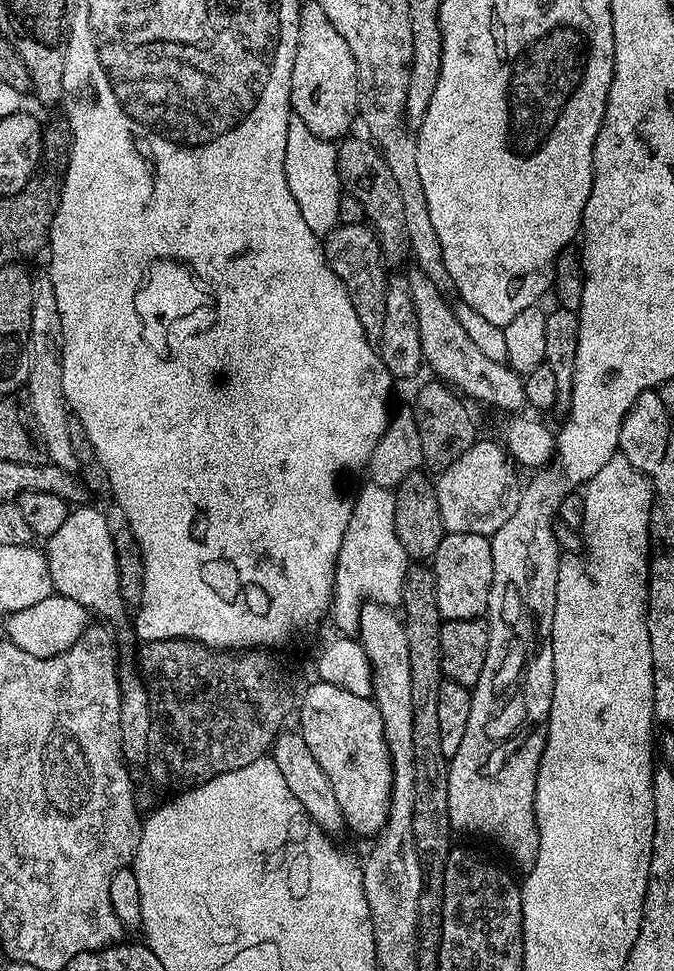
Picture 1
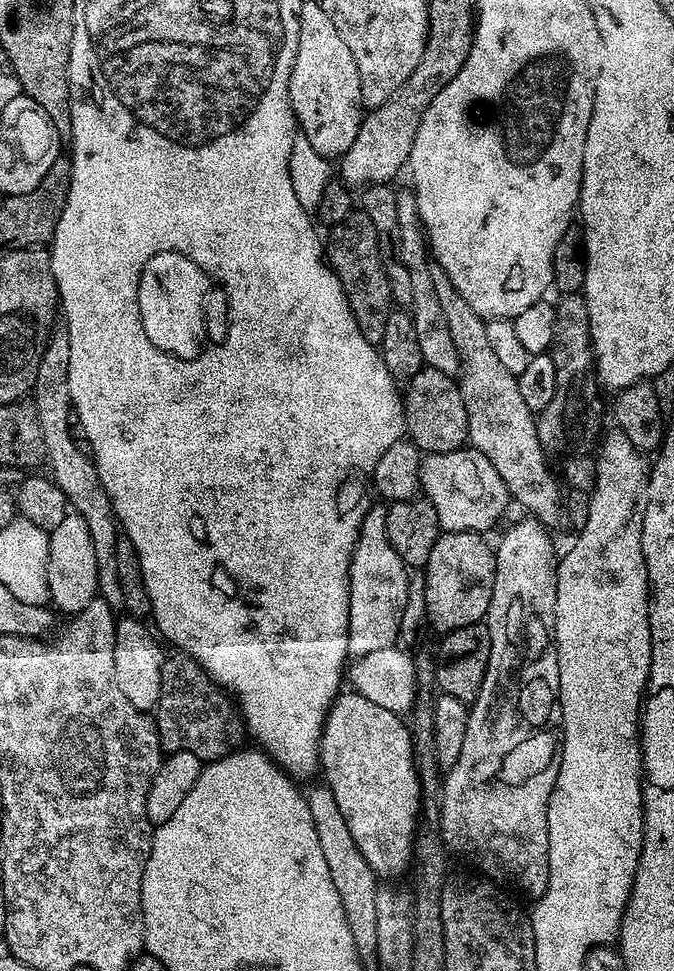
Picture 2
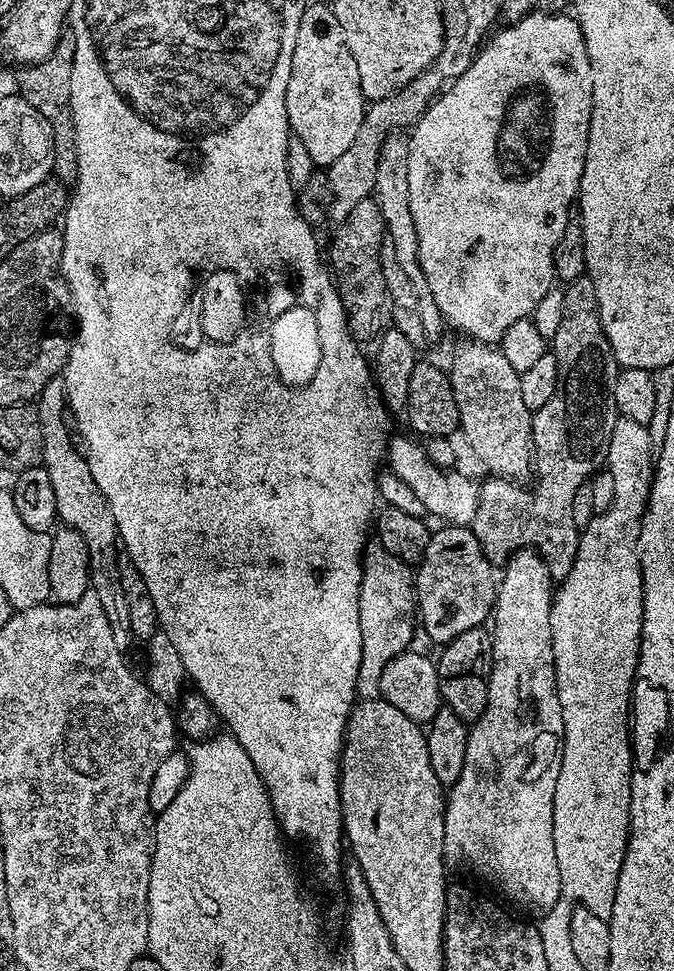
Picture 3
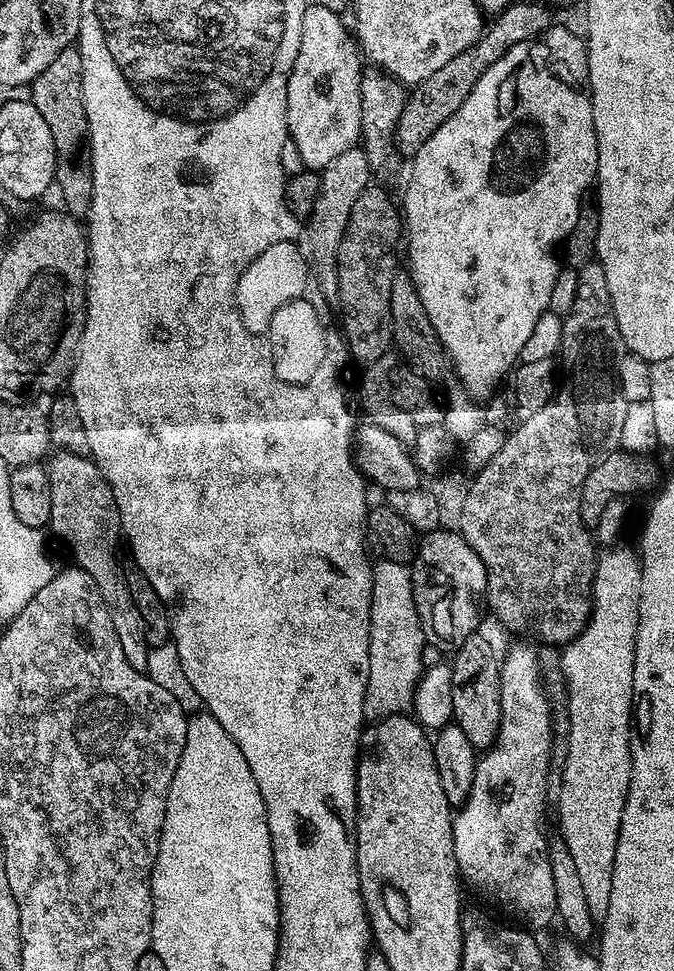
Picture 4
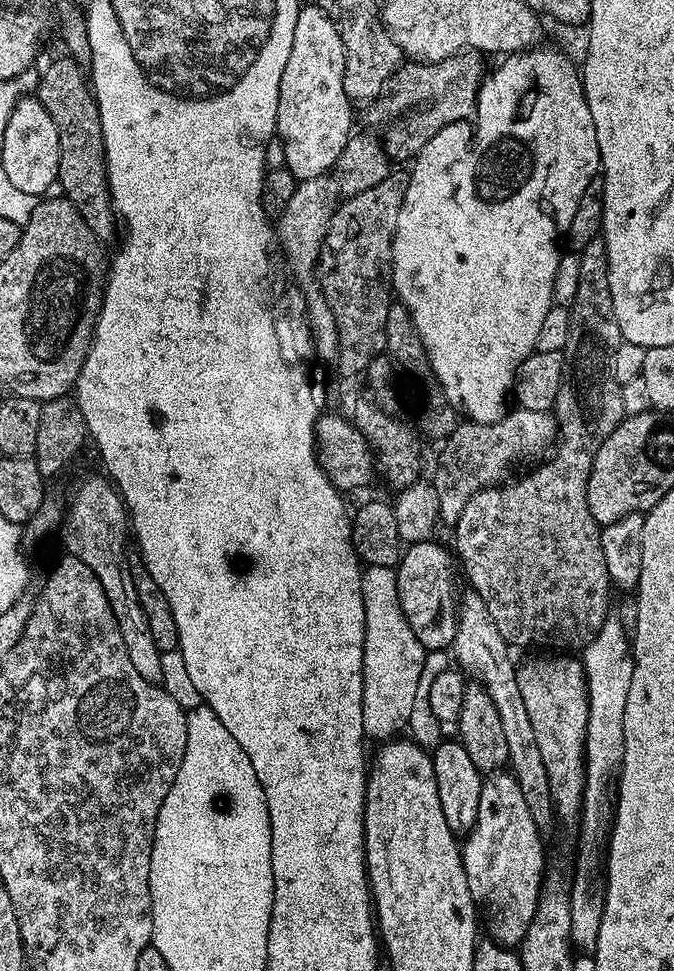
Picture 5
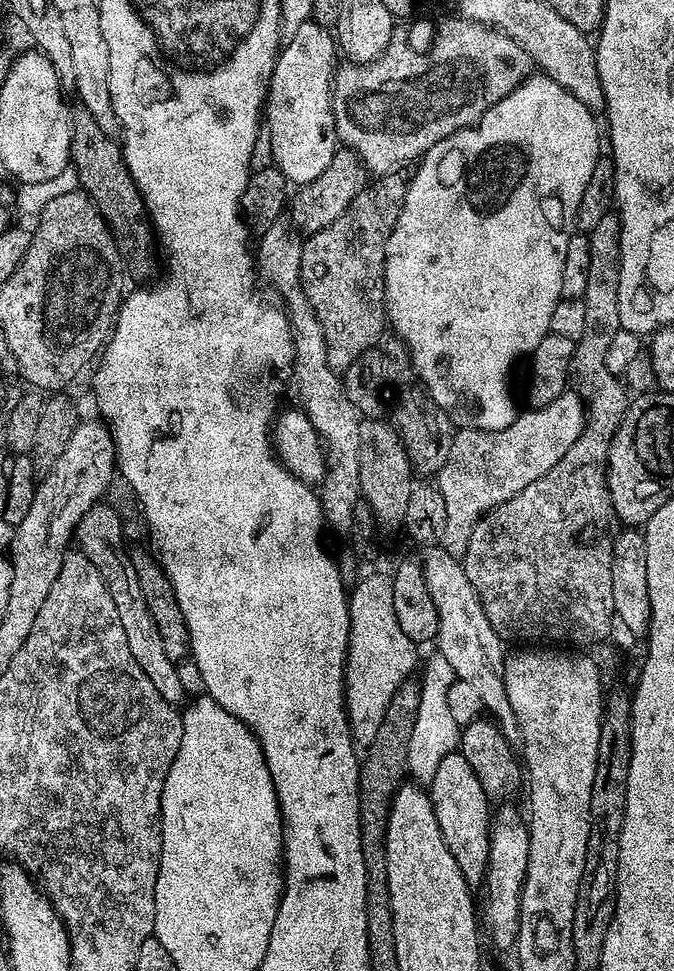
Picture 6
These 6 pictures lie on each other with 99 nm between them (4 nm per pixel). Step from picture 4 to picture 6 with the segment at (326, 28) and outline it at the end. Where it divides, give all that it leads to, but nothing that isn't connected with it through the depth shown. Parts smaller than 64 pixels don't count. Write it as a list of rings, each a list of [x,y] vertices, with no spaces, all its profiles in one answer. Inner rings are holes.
[[[310,18],[283,41],[276,57],[272,77],[268,79],[268,98],[263,115],[266,117],[266,131],[270,134],[272,163],[287,178],[289,185],[314,182],[335,158],[338,141],[332,113],[332,81],[338,67],[336,56],[338,57],[338,41],[335,35]]]

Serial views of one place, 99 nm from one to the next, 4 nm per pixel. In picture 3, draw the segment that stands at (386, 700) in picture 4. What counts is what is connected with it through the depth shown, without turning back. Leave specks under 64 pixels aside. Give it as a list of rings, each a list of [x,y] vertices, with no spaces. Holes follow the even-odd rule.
[[[379,540],[365,543],[362,553],[362,582],[358,598],[358,618],[362,626],[362,662],[358,670],[356,691],[361,697],[372,698],[380,691],[382,670],[390,662],[413,647],[412,635],[418,632],[418,605],[414,572],[403,564]]]

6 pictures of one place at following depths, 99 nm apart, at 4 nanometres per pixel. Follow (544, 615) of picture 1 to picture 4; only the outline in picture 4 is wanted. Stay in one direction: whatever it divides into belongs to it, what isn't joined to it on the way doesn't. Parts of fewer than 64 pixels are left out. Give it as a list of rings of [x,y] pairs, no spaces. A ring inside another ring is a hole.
[[[516,644],[508,653],[503,653],[500,660],[500,729],[497,730],[496,740],[492,747],[487,749],[477,759],[474,770],[474,784],[470,786],[468,800],[455,813],[452,821],[452,833],[454,834],[454,858],[456,867],[460,869],[463,879],[468,880],[480,892],[485,892],[492,900],[497,900],[510,915],[513,921],[527,926],[529,929],[544,928],[551,920],[557,919],[556,895],[554,894],[554,874],[550,874],[550,862],[548,861],[548,846],[550,836],[544,833],[544,795],[548,792],[548,763],[552,760],[552,708],[548,705],[548,696],[544,693],[544,684],[540,681],[540,660],[536,652],[528,644]]]

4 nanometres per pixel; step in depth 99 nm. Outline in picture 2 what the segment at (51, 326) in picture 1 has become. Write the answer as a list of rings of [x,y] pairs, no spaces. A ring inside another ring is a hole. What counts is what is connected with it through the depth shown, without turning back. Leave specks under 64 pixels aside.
[[[56,330],[48,338],[48,346],[42,354],[42,362],[38,362],[38,374],[32,386],[30,399],[36,408],[38,422],[42,426],[42,442],[46,446],[46,468],[49,468],[47,471],[50,473],[50,479],[59,486],[62,494],[66,494],[71,511],[86,518],[90,538],[94,538],[94,558],[98,558],[99,599],[106,601],[112,609],[120,610],[124,607],[124,599],[122,586],[118,586],[118,562],[114,558],[118,539],[116,515],[112,513],[110,498],[100,484],[95,464],[89,456],[78,451],[78,446],[74,446],[74,438],[70,438],[70,426],[74,413],[70,398],[69,374],[68,333],[64,330]]]

